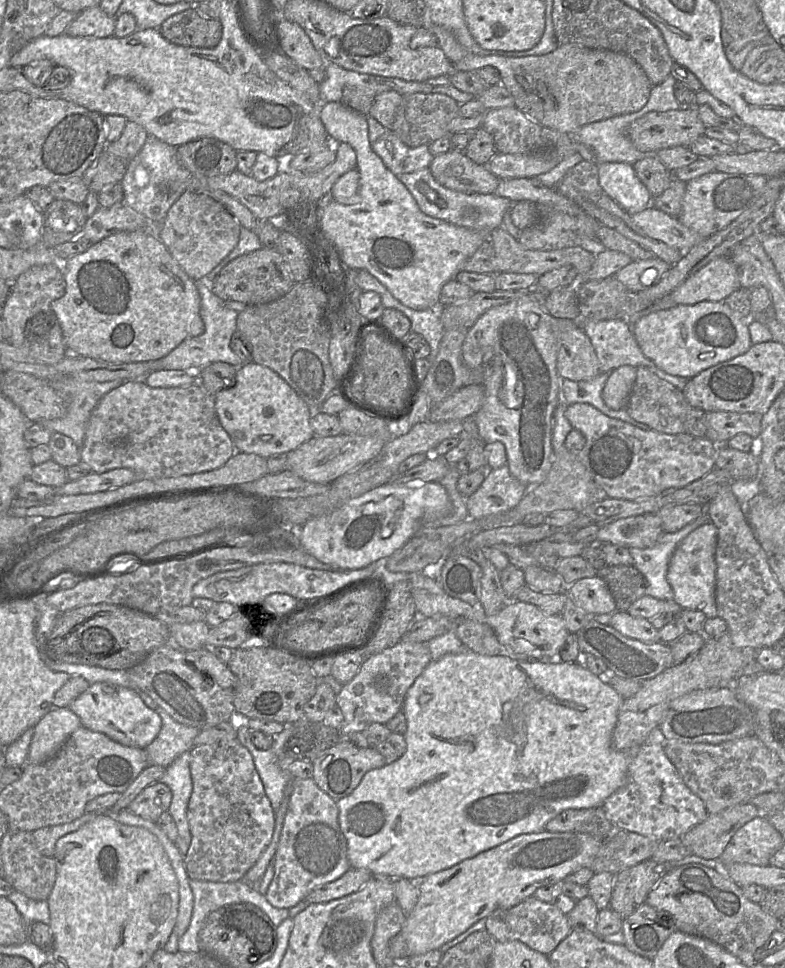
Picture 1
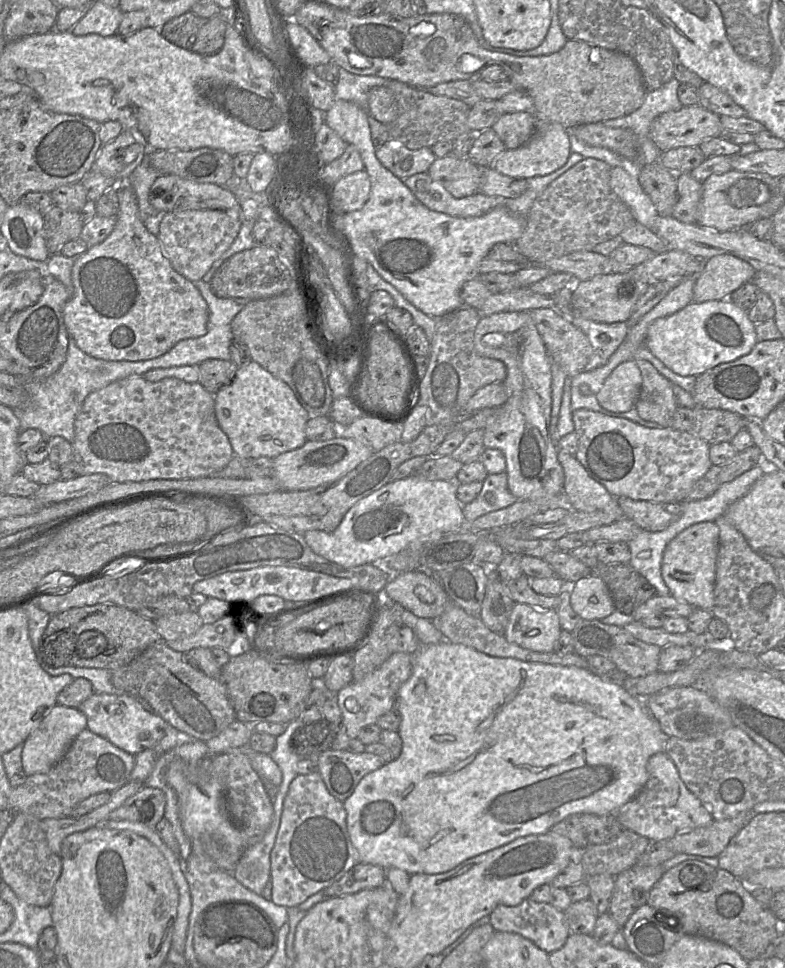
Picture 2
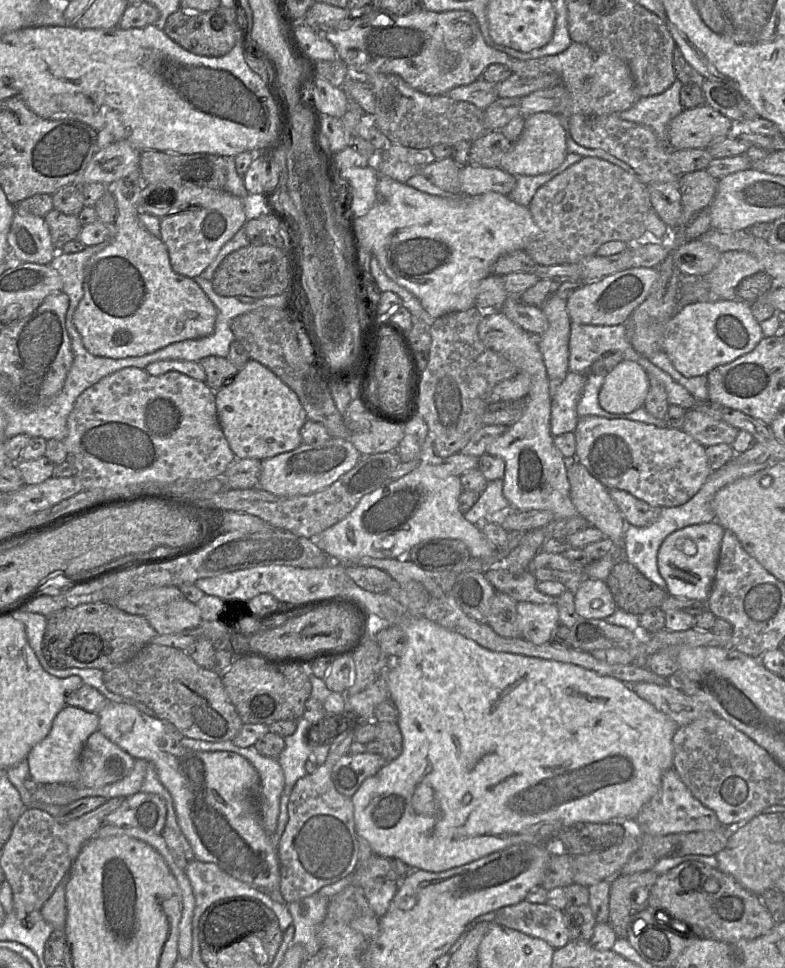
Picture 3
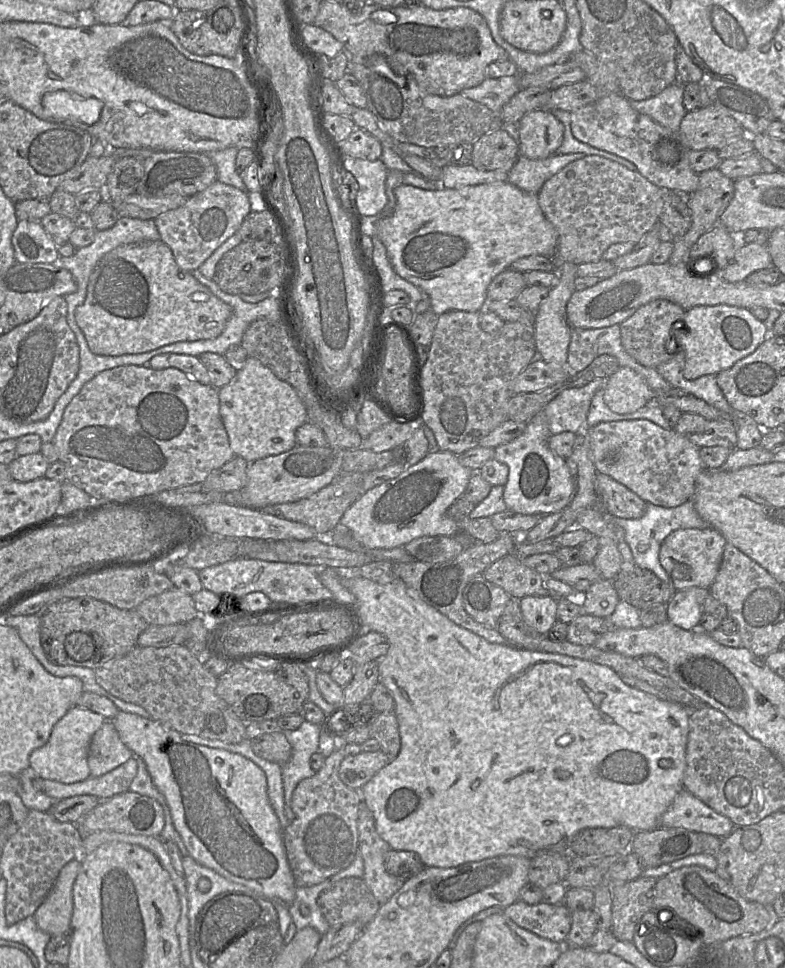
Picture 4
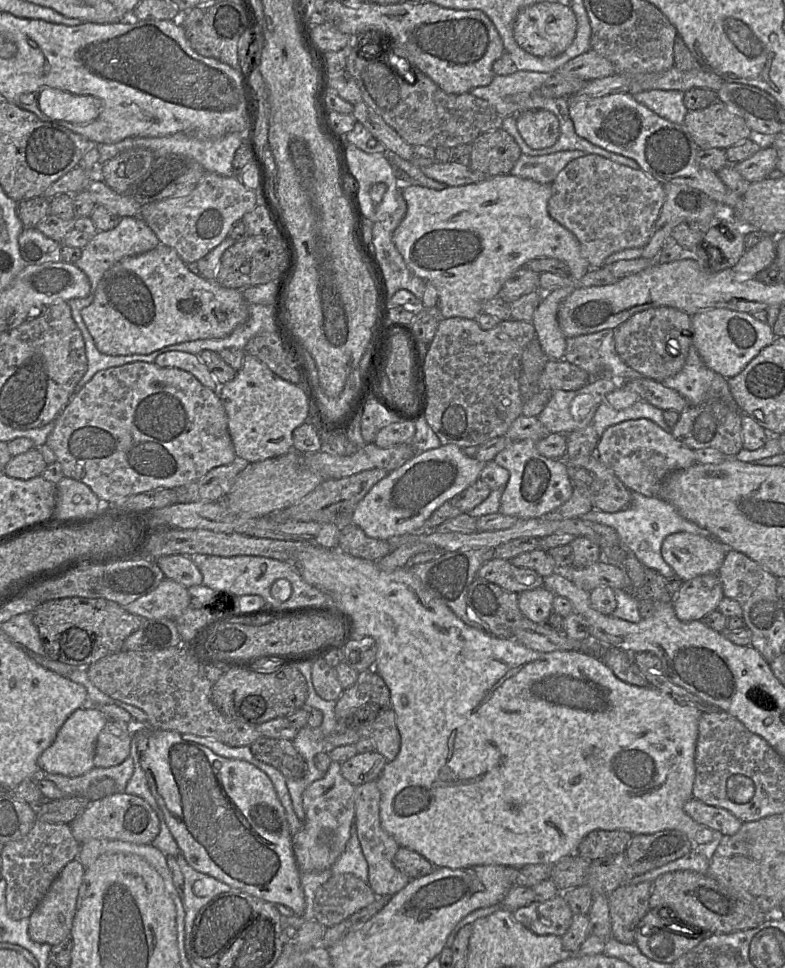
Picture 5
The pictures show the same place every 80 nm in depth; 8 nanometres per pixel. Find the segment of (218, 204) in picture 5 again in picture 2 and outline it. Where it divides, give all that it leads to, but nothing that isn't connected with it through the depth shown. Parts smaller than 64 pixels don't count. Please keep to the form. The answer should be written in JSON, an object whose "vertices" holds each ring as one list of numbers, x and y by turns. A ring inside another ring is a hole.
{"vertices":[[176,210,161,215,161,225,156,237,172,267,186,279,196,282,203,278,213,263,231,246,240,231,241,224,241,210,240,217,231,217,221,210]]}

